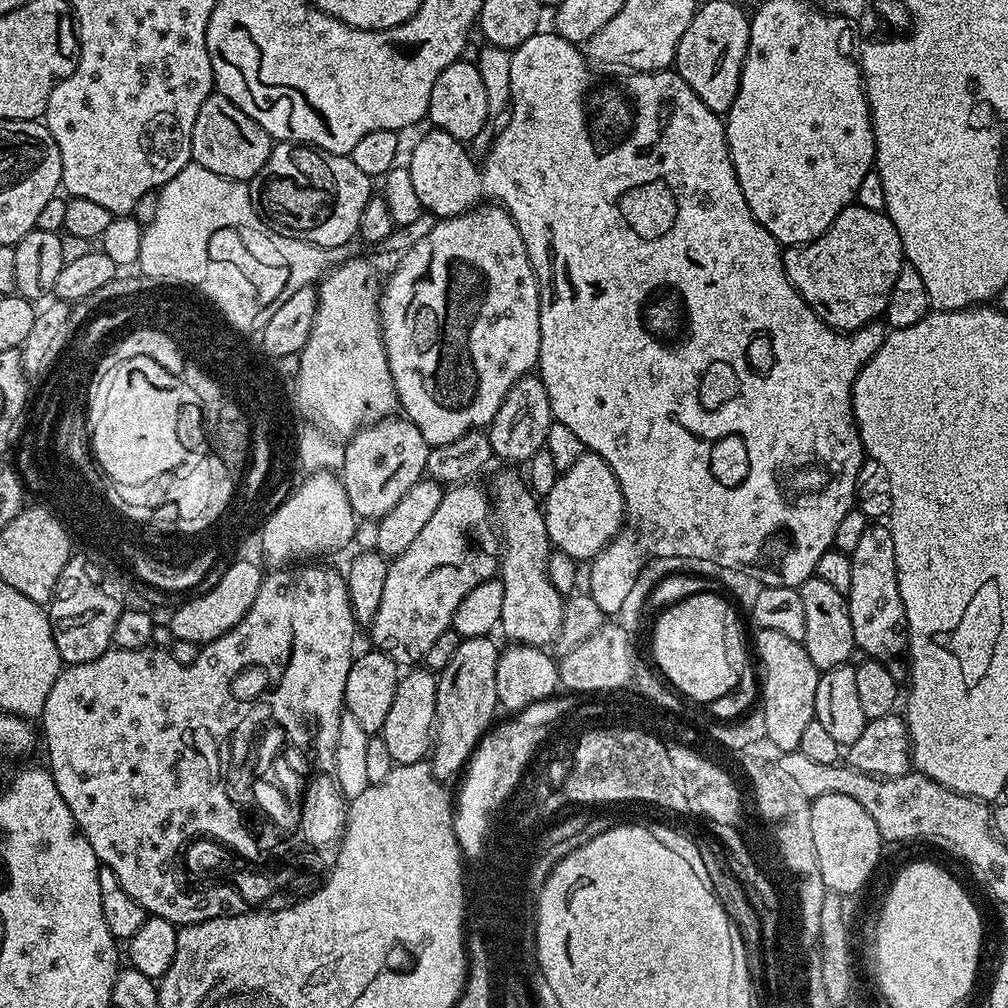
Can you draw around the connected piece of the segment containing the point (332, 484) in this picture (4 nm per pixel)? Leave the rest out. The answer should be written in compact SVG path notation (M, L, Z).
M326 471L313 472L305 475L303 478L305 480L296 489L291 489L287 499L260 526L260 546L266 554L263 563L266 566L268 564L267 567L269 569L280 570L287 567L290 563L299 561L296 560L298 558L336 552L353 543L358 517L346 495L343 480L340 479L336 472Z

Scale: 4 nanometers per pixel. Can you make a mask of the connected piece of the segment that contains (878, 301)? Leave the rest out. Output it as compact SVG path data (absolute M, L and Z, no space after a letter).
M855 202L841 210L838 218L834 218L831 226L817 240L785 247L782 255L788 281L808 303L810 310L814 310L822 322L845 334L857 332L883 317L890 302L890 290L894 290L894 278L898 278L898 270L906 264L898 230L894 230L894 222L890 222L887 212L866 210L866 206Z

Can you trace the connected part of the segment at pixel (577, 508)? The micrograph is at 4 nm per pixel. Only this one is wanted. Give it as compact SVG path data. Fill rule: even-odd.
M587 450L570 470L560 473L554 490L543 497L542 509L551 547L577 562L591 562L624 526L624 499L618 478L598 453Z

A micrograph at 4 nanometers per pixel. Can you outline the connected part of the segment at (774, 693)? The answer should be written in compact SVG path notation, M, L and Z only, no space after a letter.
M759 629L756 636L756 656L760 659L760 680L764 685L760 692L764 695L762 709L766 718L767 743L772 743L777 748L777 753L797 751L802 742L802 734L806 726L810 726L816 714L814 706L814 694L818 694L818 682L821 671L810 662L810 654L806 654L803 643L794 638L786 638L786 634L778 634L778 630Z

